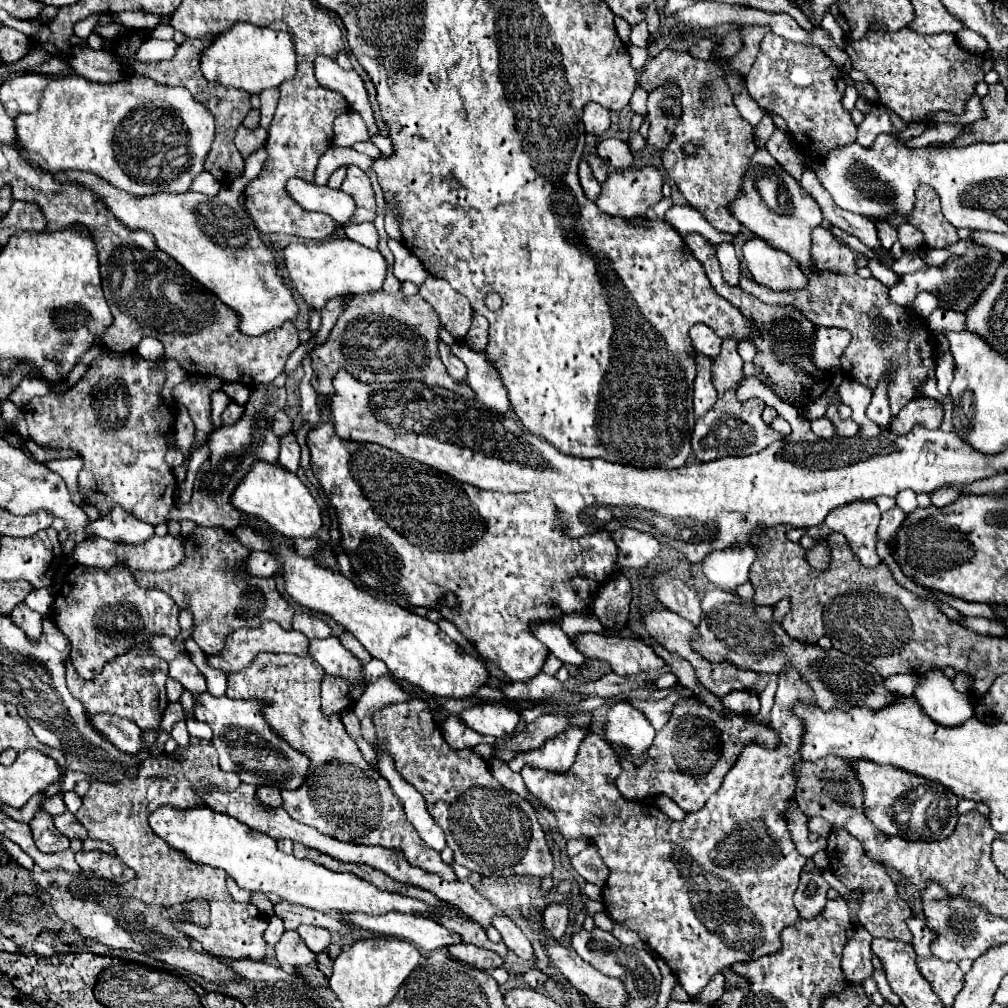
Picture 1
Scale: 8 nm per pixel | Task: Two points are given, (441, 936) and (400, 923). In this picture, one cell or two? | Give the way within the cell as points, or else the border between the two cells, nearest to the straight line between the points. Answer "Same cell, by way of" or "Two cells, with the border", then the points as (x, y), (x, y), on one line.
Same cell, by way of (421, 936)

